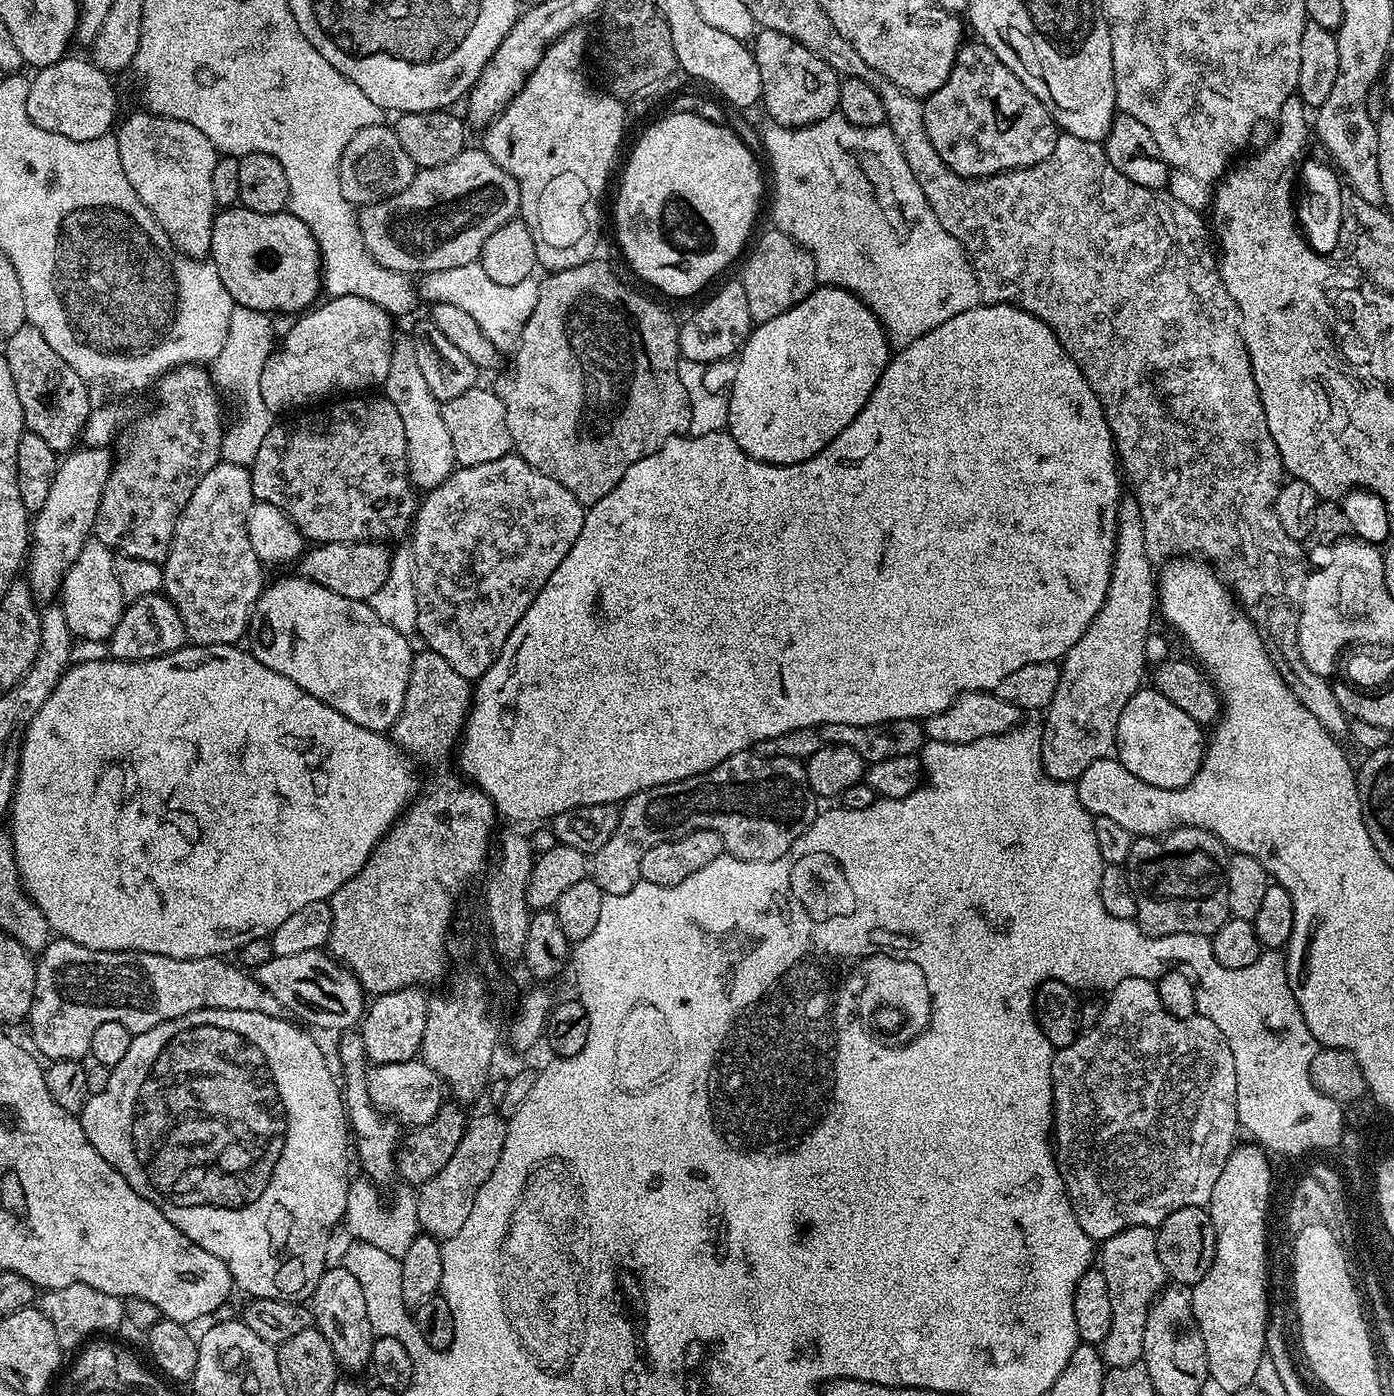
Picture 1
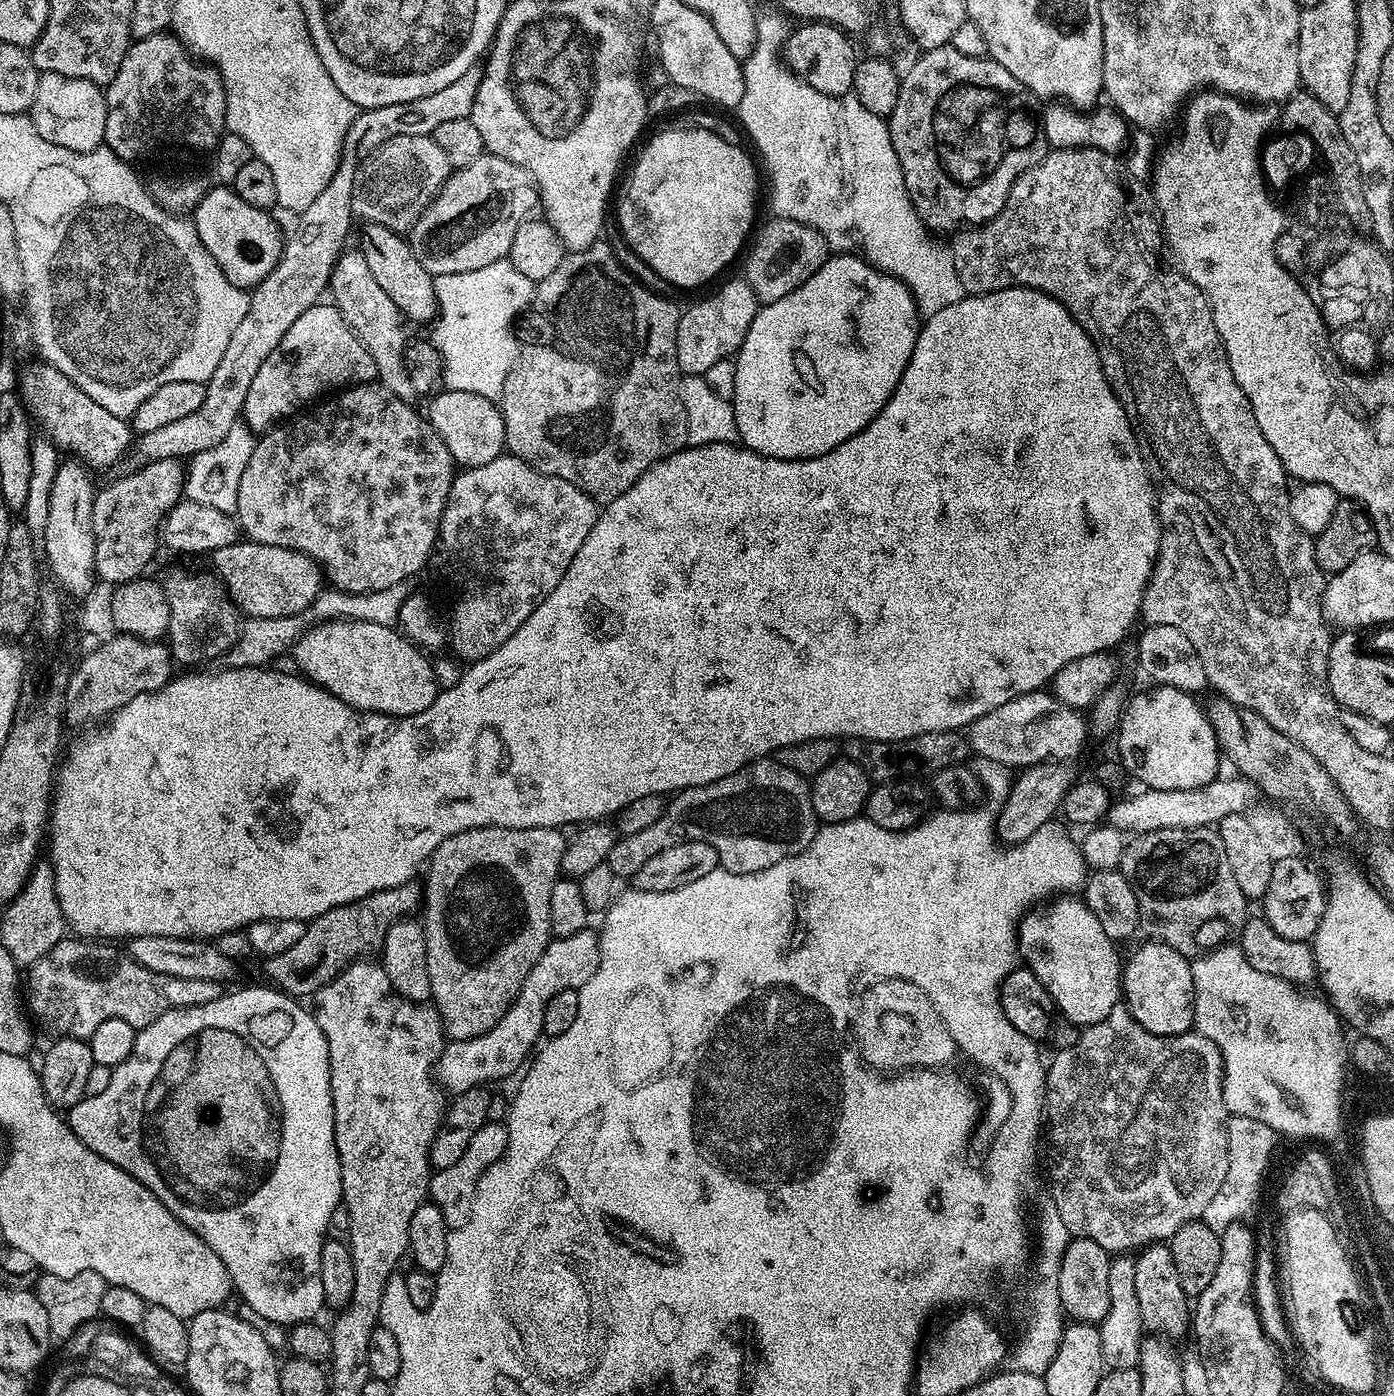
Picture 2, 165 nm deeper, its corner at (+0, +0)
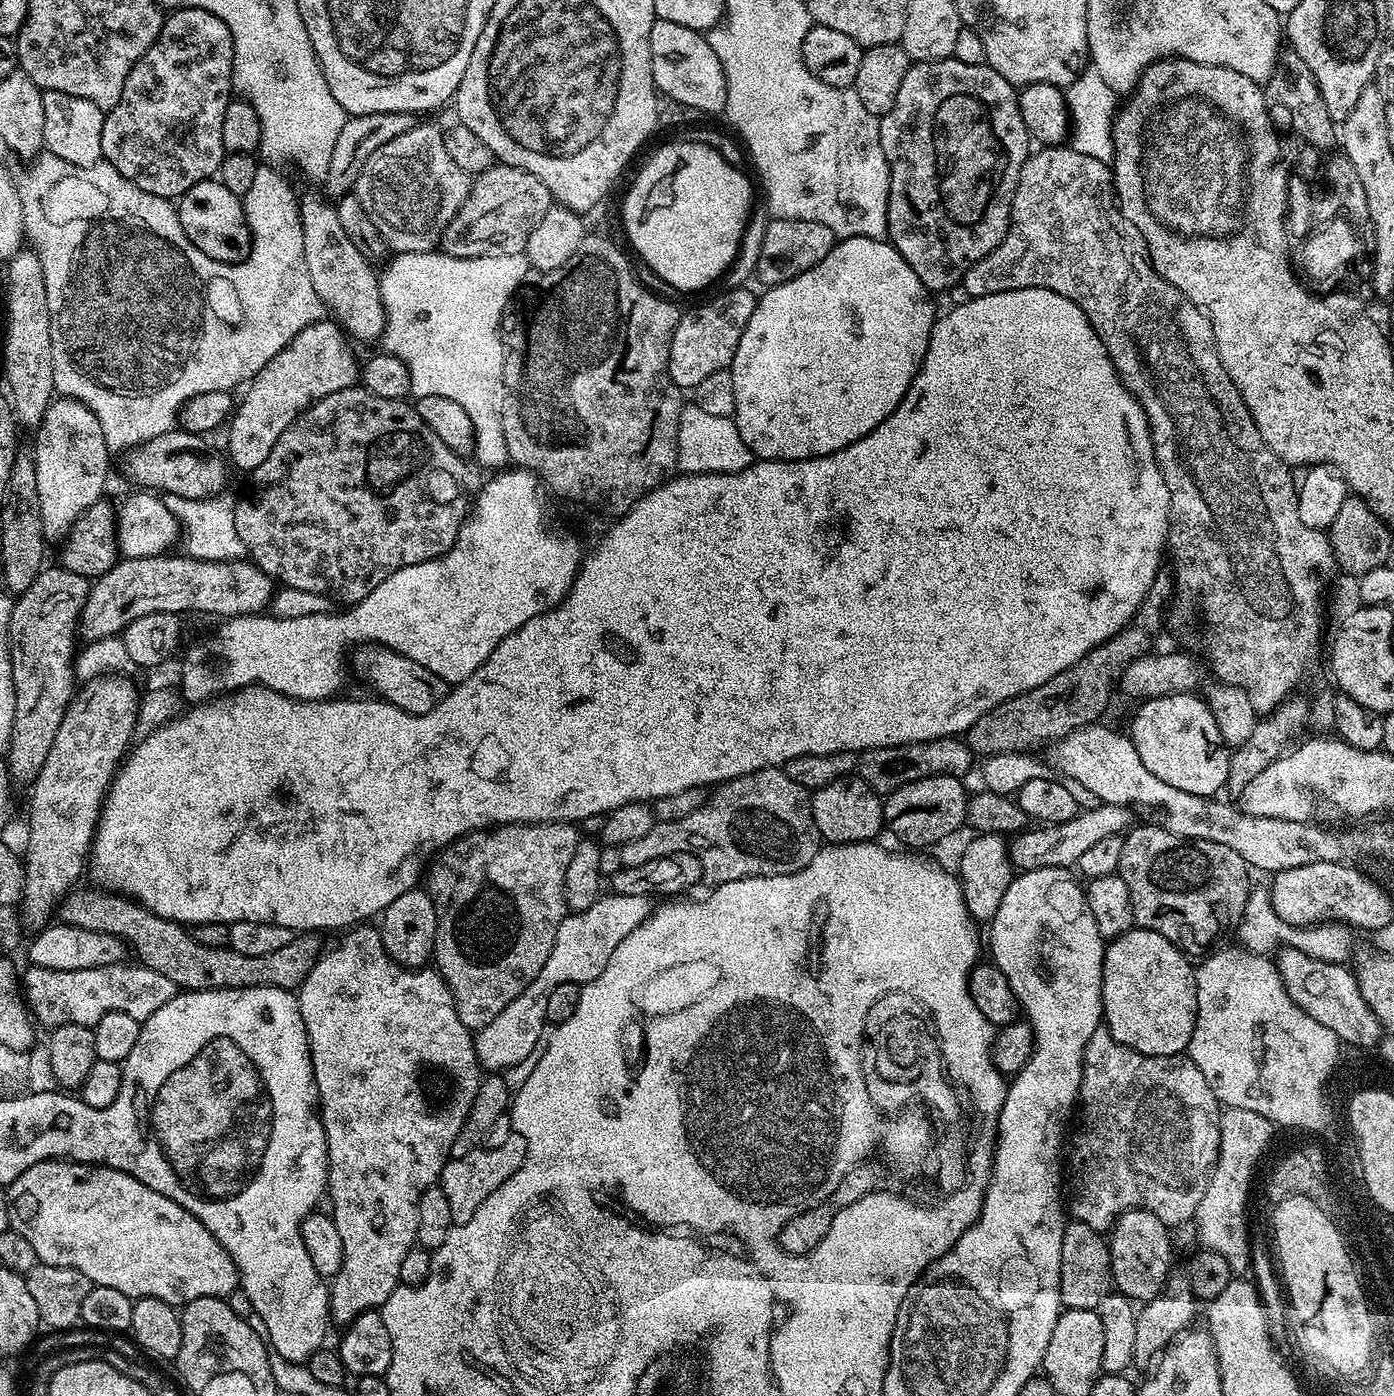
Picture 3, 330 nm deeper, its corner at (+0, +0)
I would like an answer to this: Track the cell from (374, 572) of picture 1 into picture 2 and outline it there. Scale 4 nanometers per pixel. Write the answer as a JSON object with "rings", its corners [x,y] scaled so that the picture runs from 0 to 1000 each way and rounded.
{"rings":[[[170,388],[165,391],[159,391],[156,395],[151,396],[151,401],[151,409],[164,423],[164,428],[178,443],[202,443],[205,441],[214,441],[222,434],[231,423],[230,405],[220,397],[205,394],[202,391]]]}

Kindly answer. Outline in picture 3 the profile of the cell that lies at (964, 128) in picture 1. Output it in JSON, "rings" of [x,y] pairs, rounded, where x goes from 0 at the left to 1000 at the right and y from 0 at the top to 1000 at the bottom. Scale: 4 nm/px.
{"rings":[[[681,42],[679,43],[661,43],[652,45],[650,56],[647,56],[647,62],[644,64],[644,70],[641,70],[641,76],[635,83],[631,84],[631,101],[633,110],[636,110],[637,117],[637,168],[636,171],[650,185],[653,193],[661,199],[666,209],[674,211],[679,206],[683,206],[689,203],[696,193],[710,179],[713,179],[722,170],[722,165],[725,162],[726,155],[726,143],[727,136],[730,133],[732,122],[739,111],[739,98],[736,93],[736,87],[733,87],[733,79],[730,64],[716,50],[711,49],[708,44],[703,46],[694,46],[692,43]]]}

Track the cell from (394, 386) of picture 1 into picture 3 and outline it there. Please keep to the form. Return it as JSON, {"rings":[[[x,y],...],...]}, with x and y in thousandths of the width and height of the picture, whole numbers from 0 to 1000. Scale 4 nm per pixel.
{"rings":[[[221,138],[214,143],[218,171],[218,193],[221,194],[222,202],[233,221],[241,223],[240,229],[253,244],[272,244],[278,233],[278,226],[274,216],[270,193],[267,193],[269,191],[261,180],[251,173],[248,165],[245,165],[245,159],[242,159],[240,148],[227,138]]]}

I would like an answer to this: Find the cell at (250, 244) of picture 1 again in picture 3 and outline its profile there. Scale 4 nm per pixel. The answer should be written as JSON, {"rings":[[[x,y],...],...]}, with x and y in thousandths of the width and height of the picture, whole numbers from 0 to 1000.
{"rings":[[[147,130],[136,133],[136,136],[133,136],[128,145],[131,165],[136,170],[136,173],[139,173],[142,179],[145,179],[145,182],[160,189],[171,189],[178,183],[181,164],[178,164],[177,156],[172,155],[173,144],[161,138],[158,131]]]}

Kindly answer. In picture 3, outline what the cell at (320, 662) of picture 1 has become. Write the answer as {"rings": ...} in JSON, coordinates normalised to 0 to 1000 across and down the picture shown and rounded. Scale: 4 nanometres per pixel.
{"rings":[[[266,460],[256,463],[252,468],[251,479],[252,481],[253,479],[270,496],[269,498],[272,501],[277,501],[298,514],[310,510],[311,506],[316,504],[323,495],[322,491],[319,490],[317,486],[314,486],[311,480],[300,477],[300,474],[288,469],[288,467],[283,467],[282,464],[276,464]]]}

